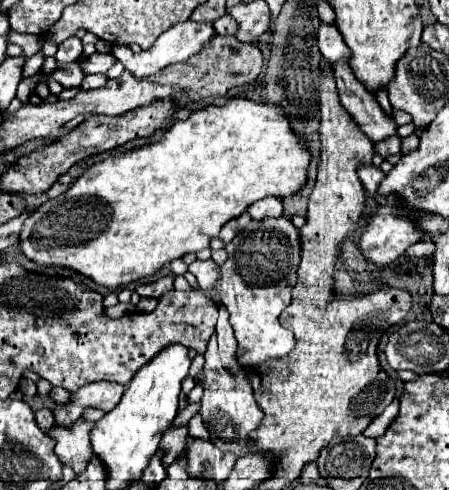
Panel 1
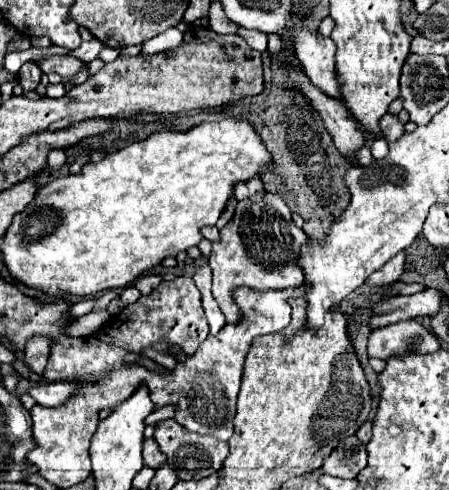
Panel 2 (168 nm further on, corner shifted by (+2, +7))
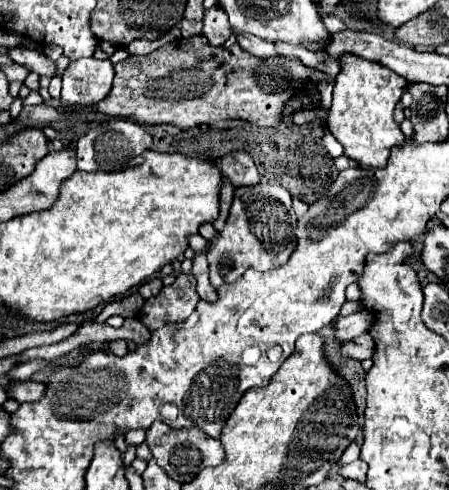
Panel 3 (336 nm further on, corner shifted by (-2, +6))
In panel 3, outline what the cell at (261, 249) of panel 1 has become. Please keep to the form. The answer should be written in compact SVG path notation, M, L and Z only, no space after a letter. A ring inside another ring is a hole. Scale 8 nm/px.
M251 185L237 187L235 199L229 211L229 219L217 239L211 241L207 249L211 285L221 287L233 283L247 269L269 271L283 267L297 247L297 215L291 207L291 195L279 185Z

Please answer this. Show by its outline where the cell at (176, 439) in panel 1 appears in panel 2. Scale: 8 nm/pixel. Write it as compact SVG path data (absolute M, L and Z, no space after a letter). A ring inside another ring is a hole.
M147 438L143 444L143 460L145 460L145 466L149 466L149 468L161 466L165 462L165 456L159 452L157 442L153 438Z

